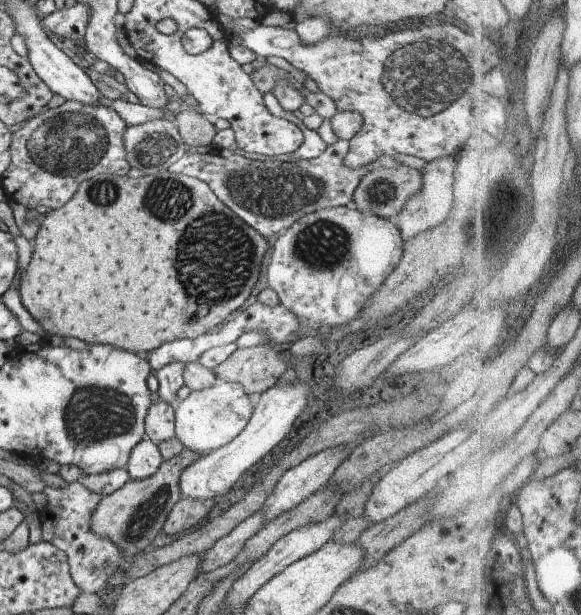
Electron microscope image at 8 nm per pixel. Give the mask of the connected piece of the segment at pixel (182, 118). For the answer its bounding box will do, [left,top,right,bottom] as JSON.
[176,106,216,148]

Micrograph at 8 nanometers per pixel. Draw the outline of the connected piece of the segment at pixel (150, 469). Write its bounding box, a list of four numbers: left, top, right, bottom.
[125,439,162,480]

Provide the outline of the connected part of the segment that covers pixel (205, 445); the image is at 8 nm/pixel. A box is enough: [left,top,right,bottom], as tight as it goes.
[174,380,254,456]

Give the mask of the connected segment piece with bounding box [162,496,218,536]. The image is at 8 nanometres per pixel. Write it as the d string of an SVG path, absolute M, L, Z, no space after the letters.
M182 496L172 507L168 518L164 521L162 532L168 536L174 536L174 534L180 534L184 530L194 528L196 524L205 520L206 513L217 505L217 501L215 499L202 500Z

